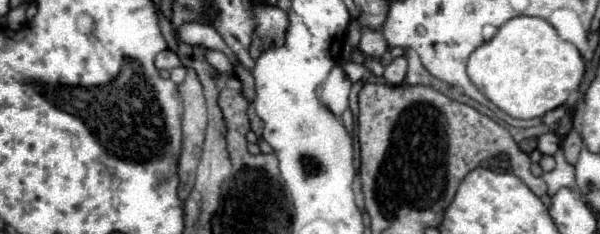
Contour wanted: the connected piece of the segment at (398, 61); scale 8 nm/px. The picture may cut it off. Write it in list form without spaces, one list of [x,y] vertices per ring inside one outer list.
[[[398,56],[398,58],[394,58],[388,66],[386,66],[386,70],[384,70],[384,78],[388,80],[388,84],[402,84],[402,80],[404,80],[404,76],[406,76],[406,58],[404,56]]]

